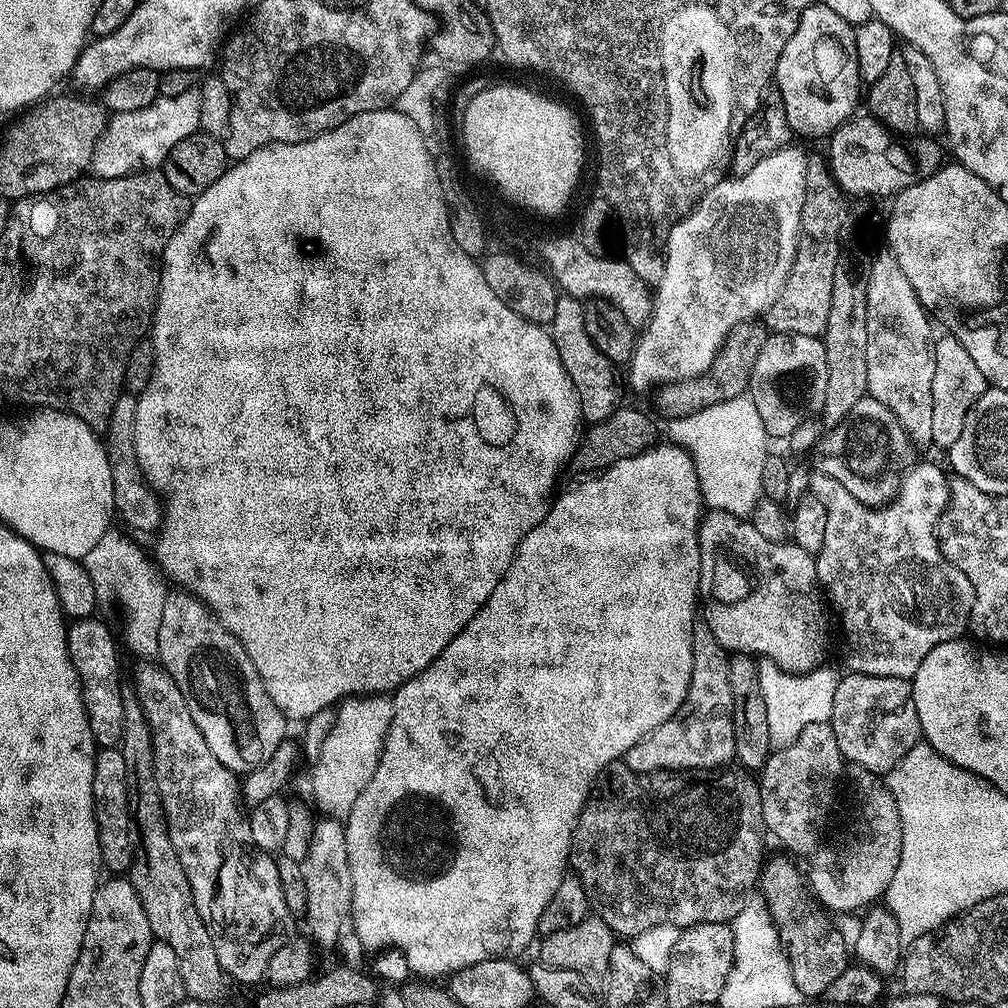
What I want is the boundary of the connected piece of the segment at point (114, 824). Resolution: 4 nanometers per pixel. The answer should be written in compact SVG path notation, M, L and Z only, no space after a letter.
M102 748L97 751L96 765L94 766L94 810L96 812L96 821L98 822L98 842L100 843L100 862L105 869L109 868L109 873L112 874L124 874L129 871L134 862L134 854L136 848L140 845L140 839L138 838L138 830L136 829L136 822L134 819L134 813L132 811L132 797L130 795L130 781L126 774L126 758L121 754L119 748Z

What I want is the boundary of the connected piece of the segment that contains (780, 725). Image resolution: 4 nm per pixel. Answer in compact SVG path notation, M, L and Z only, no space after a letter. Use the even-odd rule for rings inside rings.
M761 659L760 689L766 702L766 722L770 725L770 742L776 748L785 748L810 722L829 722L834 710L834 690L838 690L840 676L832 668L817 666L811 672L787 672L773 660Z

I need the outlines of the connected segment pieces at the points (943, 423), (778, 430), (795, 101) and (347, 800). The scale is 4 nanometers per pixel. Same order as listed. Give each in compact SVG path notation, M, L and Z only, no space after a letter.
M947 334L941 336L941 340L939 337L935 341L934 382L932 383L934 415L932 415L930 434L935 447L947 450L954 442L958 442L958 437L962 435L962 426L966 426L966 414L970 414L974 402L982 398L982 394L988 391L990 385L982 370L978 370L974 358L970 358L966 346L962 346L962 342Z
M769 335L758 362L754 362L750 393L769 437L787 438L802 422L819 417L826 402L826 350L819 336Z
M812 3L800 15L786 50L782 50L782 58L778 58L774 88L780 91L778 104L784 109L793 133L831 137L836 129L853 119L856 103L862 100L855 27L838 18L830 6Z
M372 694L343 701L335 713L334 726L330 728L322 744L322 751L313 763L310 784L316 802L322 810L320 812L327 817L346 820L358 795L374 776L394 710L387 695Z

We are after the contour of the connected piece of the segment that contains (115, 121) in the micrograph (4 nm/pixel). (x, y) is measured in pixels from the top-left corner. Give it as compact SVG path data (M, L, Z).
M180 92L177 96L162 94L146 110L117 112L109 119L100 135L98 146L94 150L91 171L99 179L122 178L135 172L156 170L164 160L182 142L182 138L192 136L200 127L200 93Z

